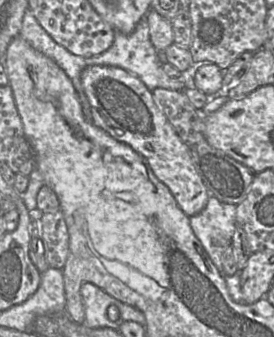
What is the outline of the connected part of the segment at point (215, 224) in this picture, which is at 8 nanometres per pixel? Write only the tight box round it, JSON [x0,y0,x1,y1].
[189,196,237,274]

